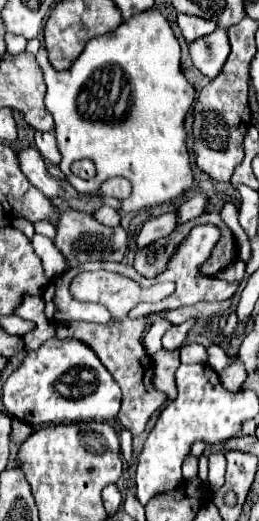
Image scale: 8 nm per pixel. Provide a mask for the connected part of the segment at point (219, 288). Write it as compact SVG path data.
M213 224L193 228L191 234L181 242L181 246L179 246L175 258L169 262L167 270L165 270L163 274L159 274L157 278L153 278L153 280L147 280L147 278L139 276L139 274L133 270L133 266L113 264L113 262L89 262L89 264L79 266L79 272L81 272L81 270L99 270L99 268L103 268L103 270L121 270L123 276L135 280L135 282L137 282L139 286L143 286L143 288L151 288L151 286L159 284L159 282L167 282L167 280L171 280L171 282L177 284L177 290L175 290L169 298L165 298L165 300L161 300L161 302L157 302L157 304L151 304L151 302L139 302L135 308L131 308L129 318L147 316L147 314L157 312L157 310L169 310L169 308L179 308L179 306L193 306L193 304L197 304L197 302L221 302L221 300L229 300L229 298L233 296L233 292L239 288L239 282L229 284L229 282L223 282L223 280L207 278L207 276L203 276L203 274L199 272L199 266L207 260L207 256L209 256L209 252L213 250L213 246L215 246L217 240L219 240L219 230L217 230Z

